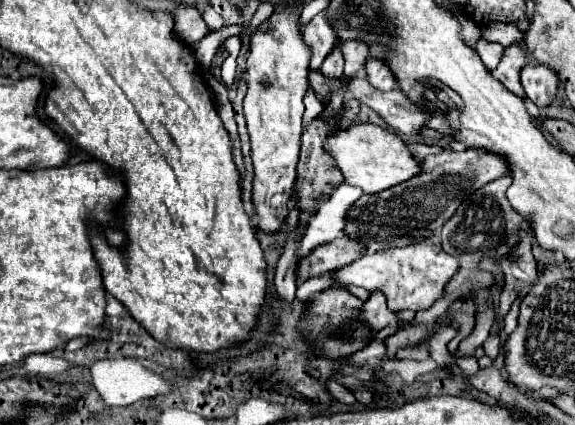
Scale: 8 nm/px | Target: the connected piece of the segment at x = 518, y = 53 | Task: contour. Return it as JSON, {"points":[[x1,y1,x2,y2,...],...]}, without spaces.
{"points":[[514,41,512,45,504,47,504,55,500,59,500,65,492,71,492,75,514,95,524,97,522,93,522,85,518,81,518,73,522,69,522,65,526,65,528,55,524,51,524,47,520,45,520,41]]}

